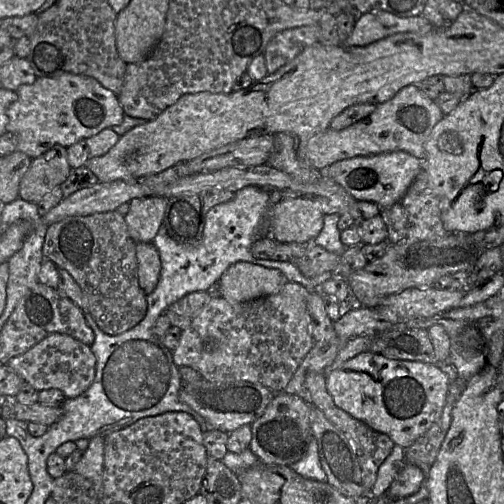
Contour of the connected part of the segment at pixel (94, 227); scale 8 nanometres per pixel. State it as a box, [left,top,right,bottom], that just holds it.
[42,210,147,336]

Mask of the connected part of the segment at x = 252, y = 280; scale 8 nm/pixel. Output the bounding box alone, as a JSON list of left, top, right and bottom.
[217,262,288,302]

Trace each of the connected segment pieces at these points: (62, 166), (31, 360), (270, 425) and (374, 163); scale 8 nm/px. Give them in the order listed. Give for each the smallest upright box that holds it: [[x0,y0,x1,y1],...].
[[18,145,71,204],[5,333,96,398],[250,393,312,466],[319,151,421,208]]

